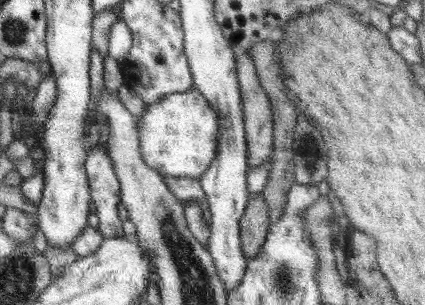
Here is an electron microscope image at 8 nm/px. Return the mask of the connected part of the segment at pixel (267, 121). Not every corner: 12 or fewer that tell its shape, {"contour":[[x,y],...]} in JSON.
{"contour":[[247,53],[236,57],[249,166],[274,147],[273,104]]}

